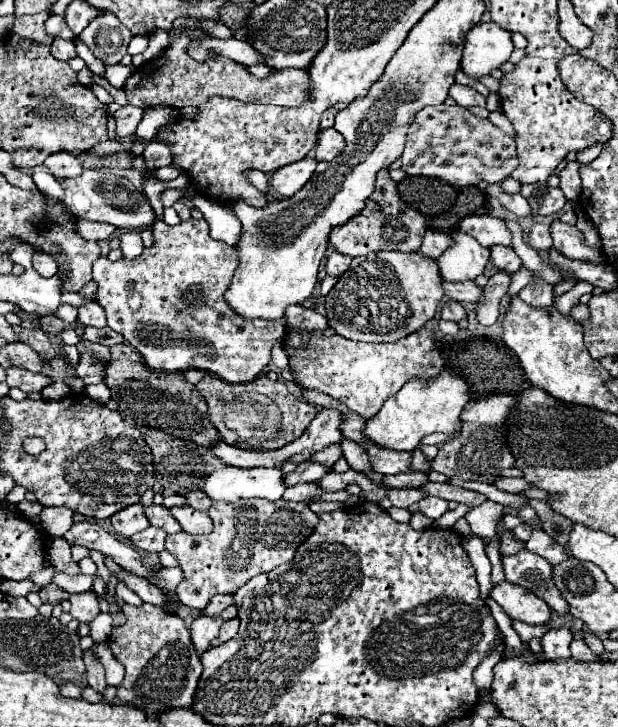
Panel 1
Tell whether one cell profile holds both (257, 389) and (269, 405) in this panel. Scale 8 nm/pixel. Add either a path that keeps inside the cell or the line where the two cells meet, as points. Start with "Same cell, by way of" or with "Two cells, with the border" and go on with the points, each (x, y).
Same cell, by way of (253, 393)

